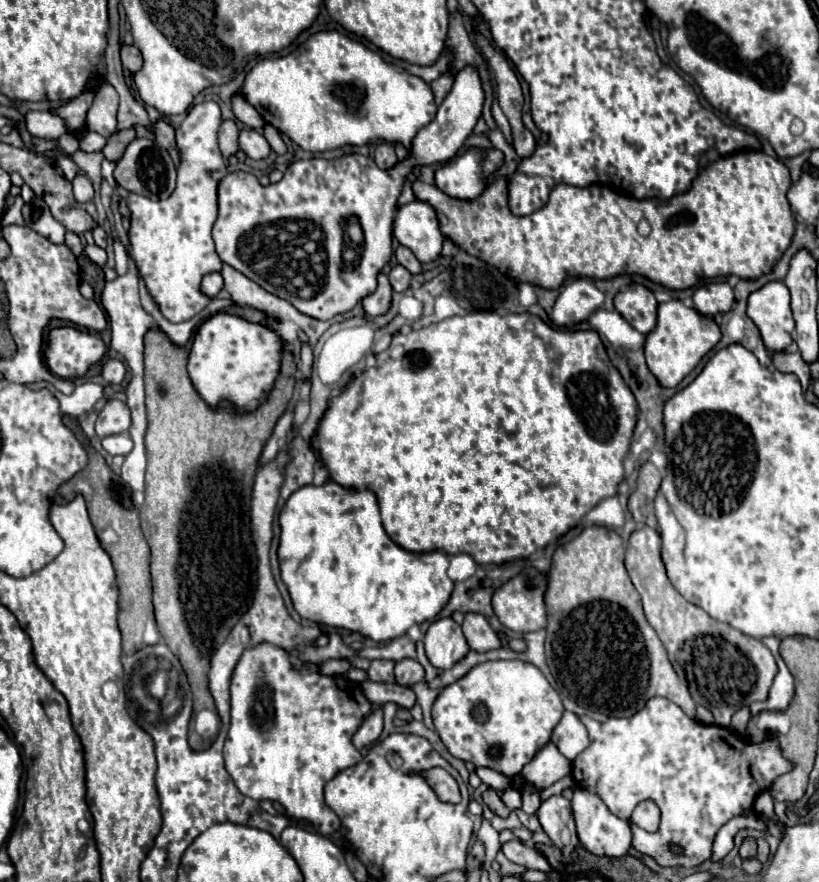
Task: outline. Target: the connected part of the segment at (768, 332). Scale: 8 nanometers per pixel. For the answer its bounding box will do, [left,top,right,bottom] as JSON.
[746,281,794,351]

